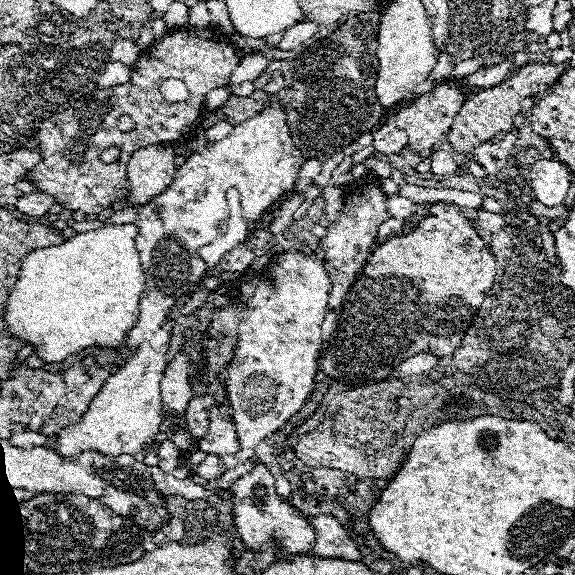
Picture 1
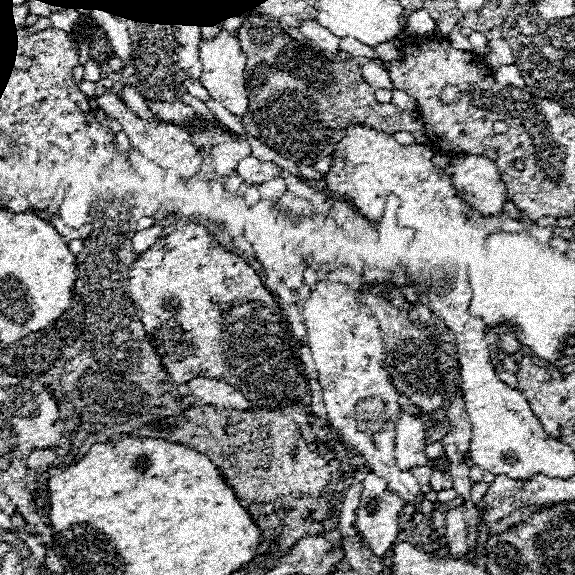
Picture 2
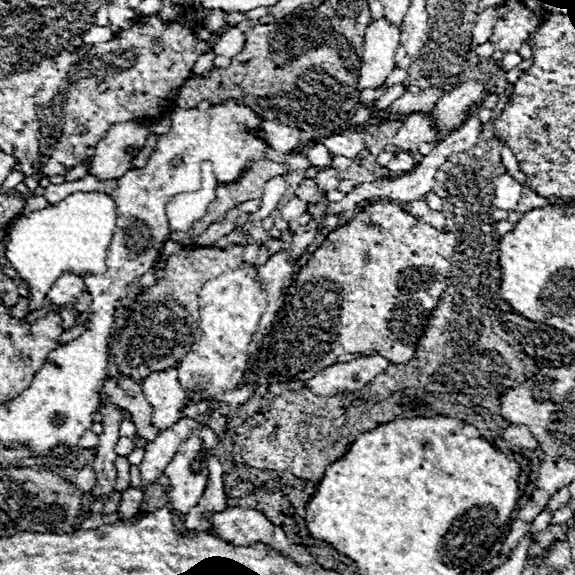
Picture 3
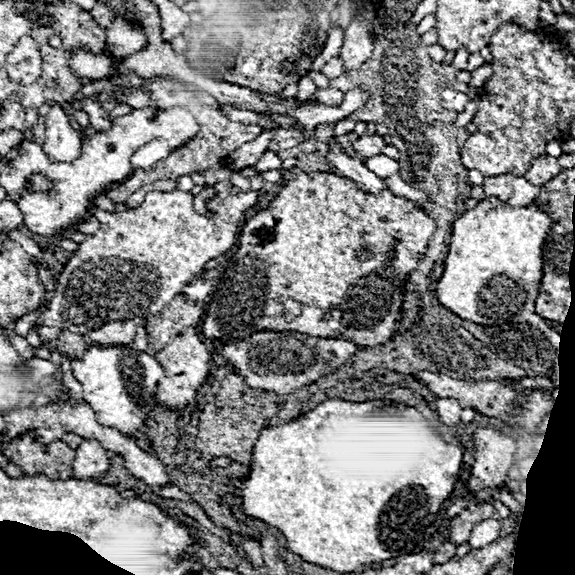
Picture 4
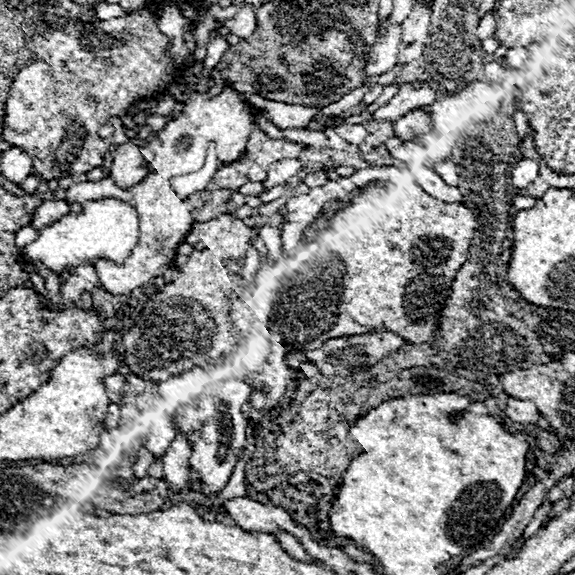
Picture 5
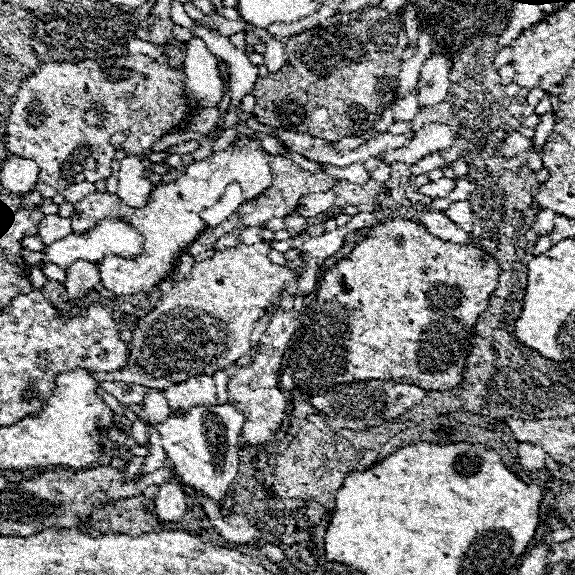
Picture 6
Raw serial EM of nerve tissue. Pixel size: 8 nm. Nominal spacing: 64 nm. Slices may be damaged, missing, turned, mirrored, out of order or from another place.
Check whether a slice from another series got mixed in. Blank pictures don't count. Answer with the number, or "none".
none

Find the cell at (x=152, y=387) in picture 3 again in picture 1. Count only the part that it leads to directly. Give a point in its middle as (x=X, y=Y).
(x=221, y=440)

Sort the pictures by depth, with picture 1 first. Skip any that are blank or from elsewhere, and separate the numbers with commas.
1, 2, 3, 5, 6, 4

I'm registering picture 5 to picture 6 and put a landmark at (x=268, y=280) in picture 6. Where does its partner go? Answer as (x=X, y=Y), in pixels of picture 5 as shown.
(x=242, y=245)

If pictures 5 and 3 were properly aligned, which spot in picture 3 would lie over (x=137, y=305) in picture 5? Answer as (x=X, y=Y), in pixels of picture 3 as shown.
(x=119, y=304)

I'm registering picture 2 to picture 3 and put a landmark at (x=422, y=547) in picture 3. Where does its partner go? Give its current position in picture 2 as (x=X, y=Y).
(x=140, y=567)

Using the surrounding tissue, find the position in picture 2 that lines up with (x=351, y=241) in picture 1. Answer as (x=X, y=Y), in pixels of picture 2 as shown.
(x=276, y=260)

